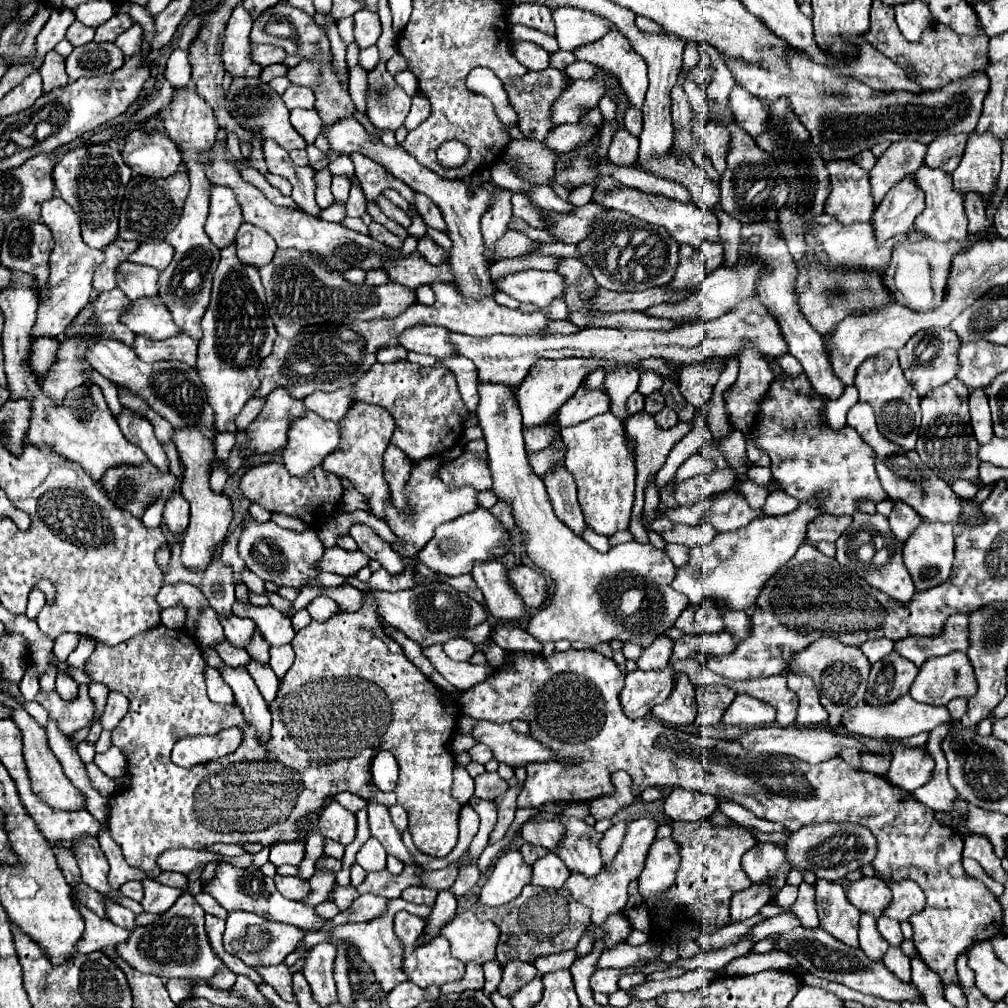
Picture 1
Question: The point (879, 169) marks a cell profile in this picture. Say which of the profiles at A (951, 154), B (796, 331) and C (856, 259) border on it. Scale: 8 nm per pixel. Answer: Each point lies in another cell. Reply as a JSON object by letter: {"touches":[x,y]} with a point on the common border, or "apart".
{"A":{"touches":[924,154]},"B":"apart","C":"apart"}

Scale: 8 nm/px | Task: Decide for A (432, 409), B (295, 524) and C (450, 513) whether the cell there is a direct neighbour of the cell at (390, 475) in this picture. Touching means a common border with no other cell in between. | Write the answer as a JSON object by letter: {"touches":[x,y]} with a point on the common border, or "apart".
{"A":{"touches":[401,451]},"B":"apart","C":{"touches":[403,491]}}

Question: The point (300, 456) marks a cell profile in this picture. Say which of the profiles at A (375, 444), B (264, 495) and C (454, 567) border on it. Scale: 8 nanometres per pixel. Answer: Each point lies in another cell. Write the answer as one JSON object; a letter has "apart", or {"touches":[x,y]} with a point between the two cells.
{"A":{"touches":[338,444]},"B":{"touches":[295,475]},"C":"apart"}

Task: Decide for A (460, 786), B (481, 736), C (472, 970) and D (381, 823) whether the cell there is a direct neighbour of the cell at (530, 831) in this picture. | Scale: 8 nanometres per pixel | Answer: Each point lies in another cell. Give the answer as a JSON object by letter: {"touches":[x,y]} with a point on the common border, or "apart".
{"A":"apart","B":"apart","C":"apart","D":"apart"}

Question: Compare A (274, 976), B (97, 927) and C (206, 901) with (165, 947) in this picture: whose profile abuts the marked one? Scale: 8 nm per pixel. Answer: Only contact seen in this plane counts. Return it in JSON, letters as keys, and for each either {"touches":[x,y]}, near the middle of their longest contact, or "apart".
{"A":"apart","B":{"touches":[123,941]},"C":{"touches":[199,905]}}

